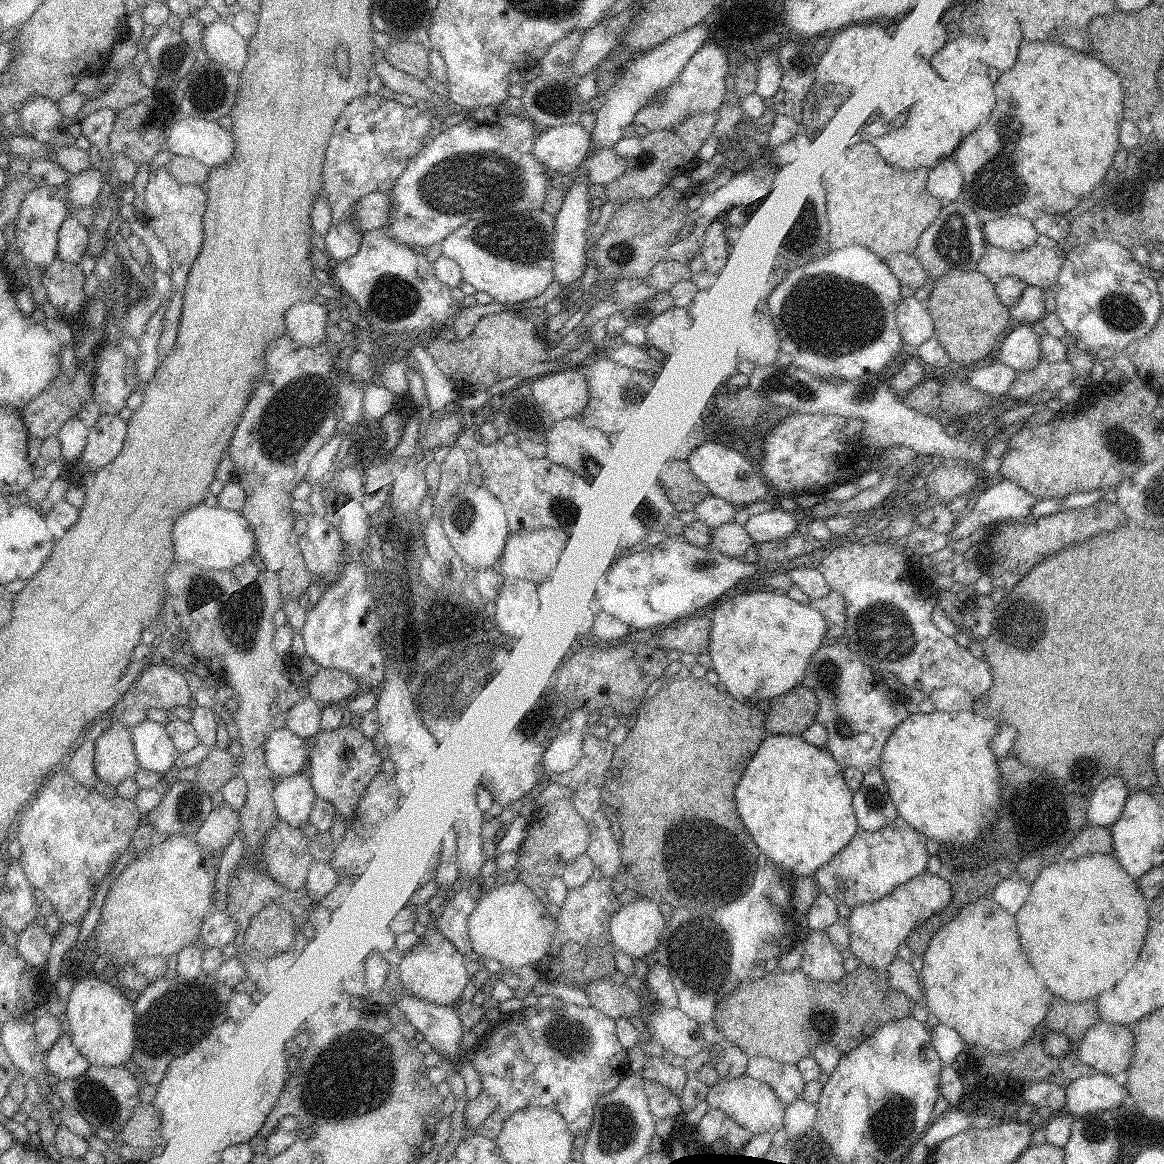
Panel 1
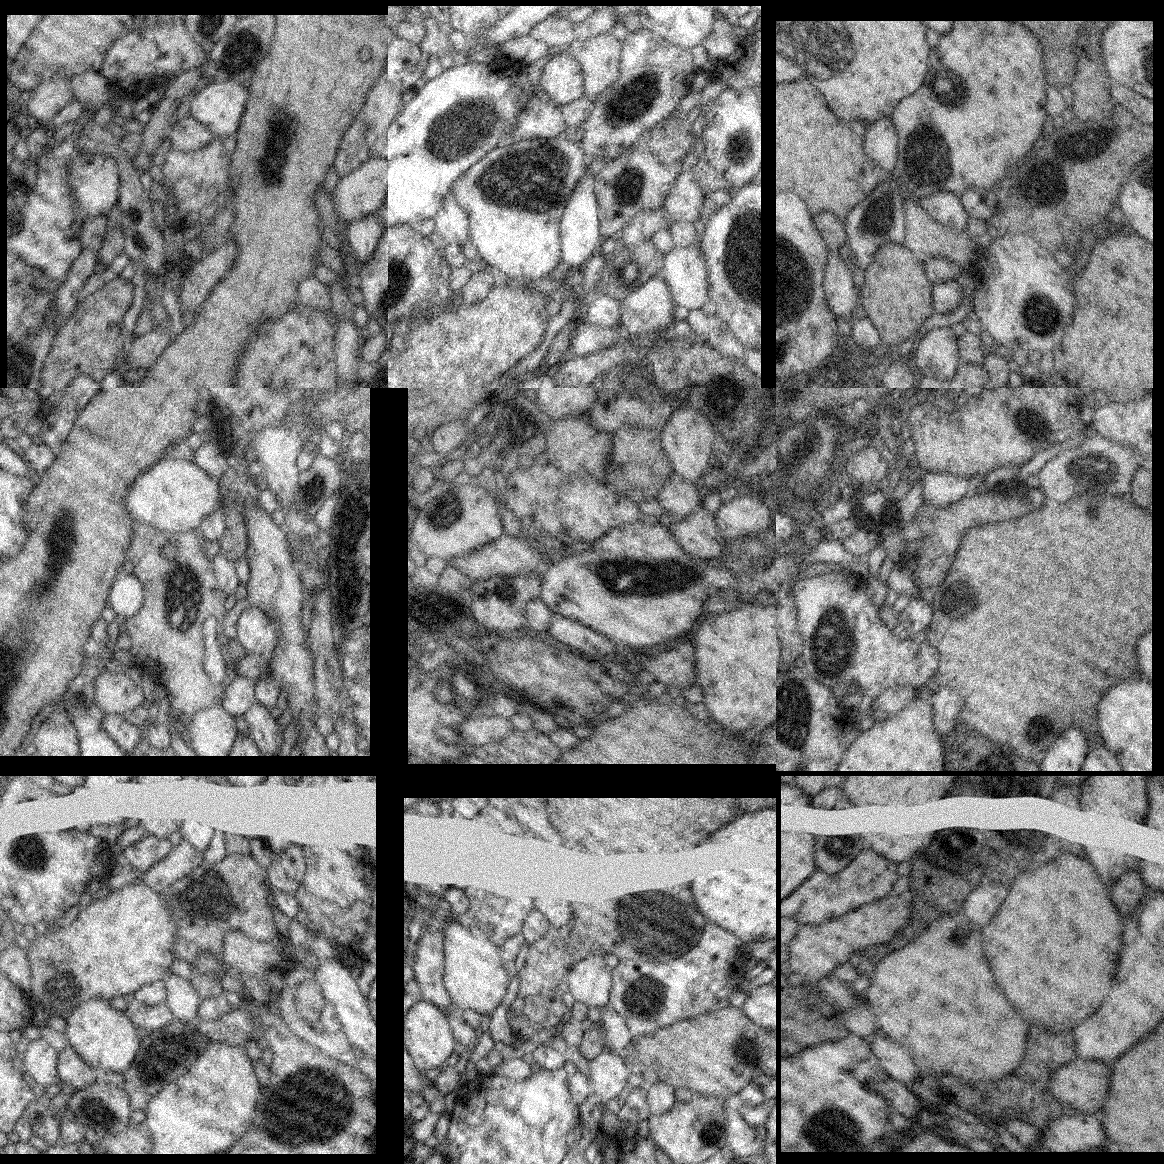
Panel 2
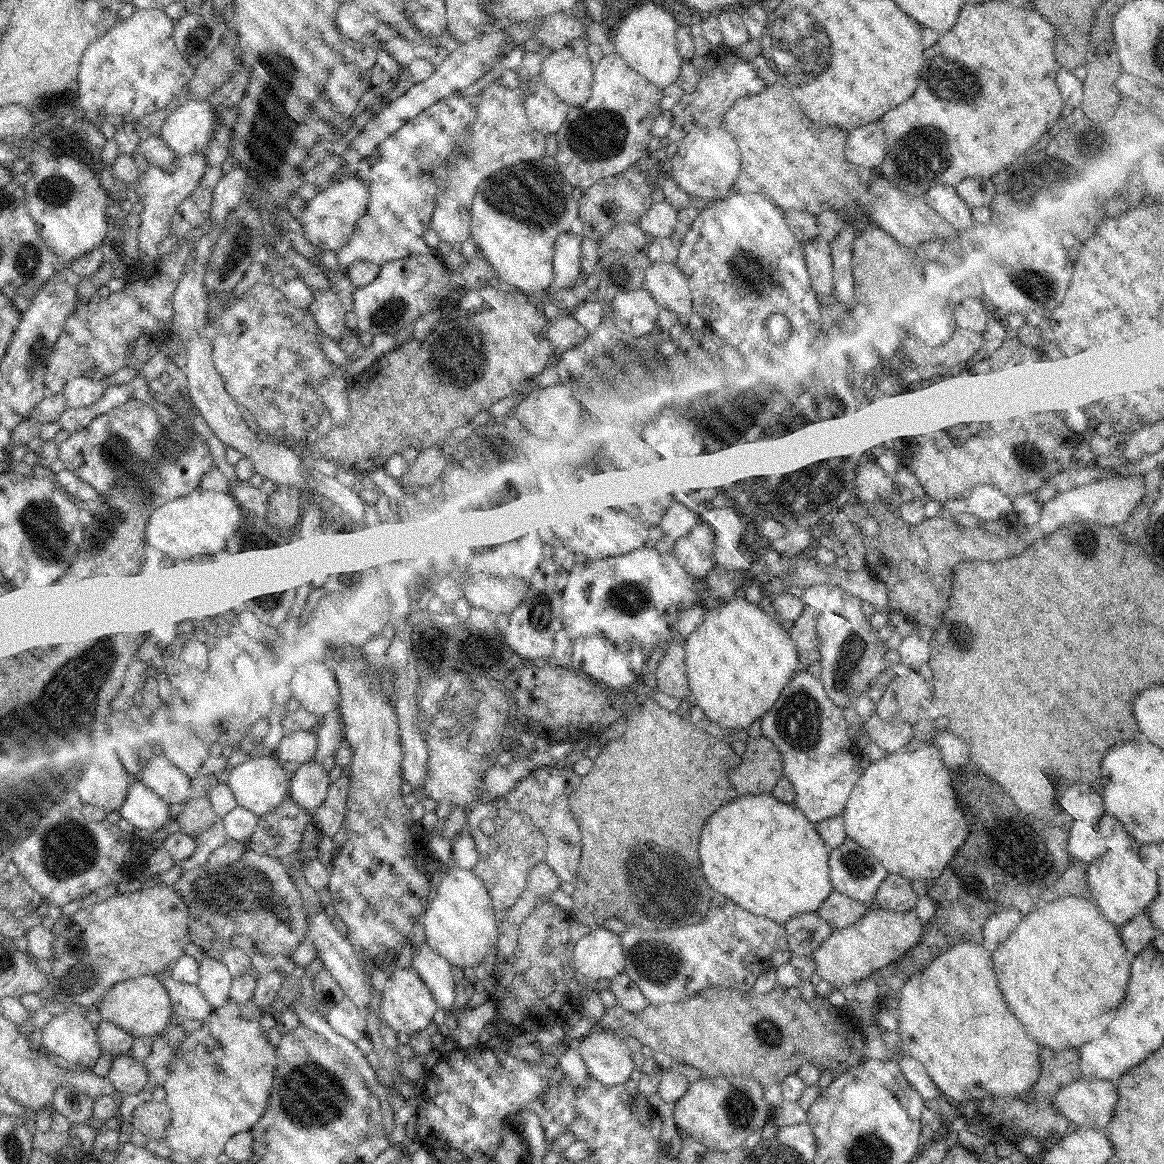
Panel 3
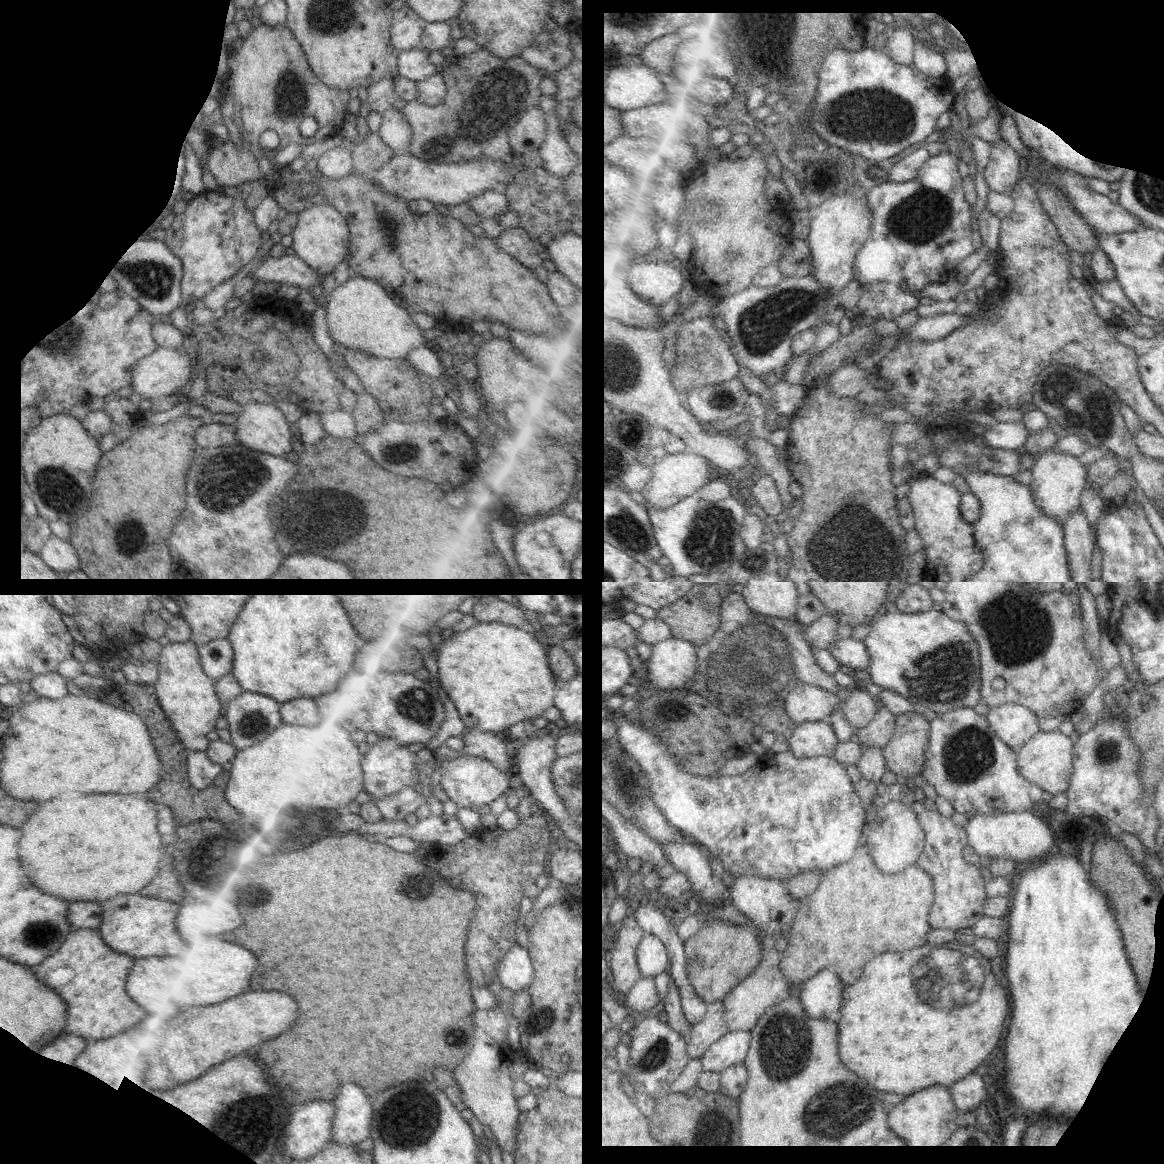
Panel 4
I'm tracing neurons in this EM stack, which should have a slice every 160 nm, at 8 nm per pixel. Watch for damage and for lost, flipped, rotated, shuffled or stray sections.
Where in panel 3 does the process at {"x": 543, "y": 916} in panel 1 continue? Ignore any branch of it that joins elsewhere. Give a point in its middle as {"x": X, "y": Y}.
{"x": 460, "y": 925}

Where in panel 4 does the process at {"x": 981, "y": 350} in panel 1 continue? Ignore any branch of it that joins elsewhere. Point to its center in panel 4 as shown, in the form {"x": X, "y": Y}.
{"x": 717, "y": 957}

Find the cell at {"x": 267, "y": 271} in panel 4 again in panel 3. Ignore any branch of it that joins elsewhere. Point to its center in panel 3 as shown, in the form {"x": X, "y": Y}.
{"x": 437, "y": 974}

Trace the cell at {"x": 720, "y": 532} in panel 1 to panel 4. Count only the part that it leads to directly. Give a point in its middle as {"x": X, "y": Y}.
{"x": 612, "y": 631}

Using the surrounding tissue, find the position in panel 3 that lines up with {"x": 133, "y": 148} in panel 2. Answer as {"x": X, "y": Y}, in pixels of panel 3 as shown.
{"x": 116, "y": 172}

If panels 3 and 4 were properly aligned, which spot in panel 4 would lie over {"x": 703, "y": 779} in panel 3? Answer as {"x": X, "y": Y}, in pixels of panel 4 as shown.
{"x": 383, "y": 624}

